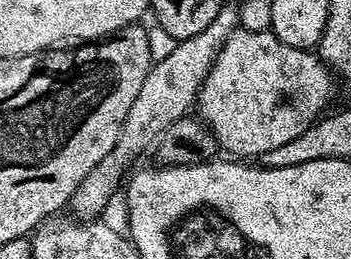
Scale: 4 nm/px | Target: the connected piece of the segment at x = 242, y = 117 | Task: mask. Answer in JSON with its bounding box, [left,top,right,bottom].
[198,30,334,158]

